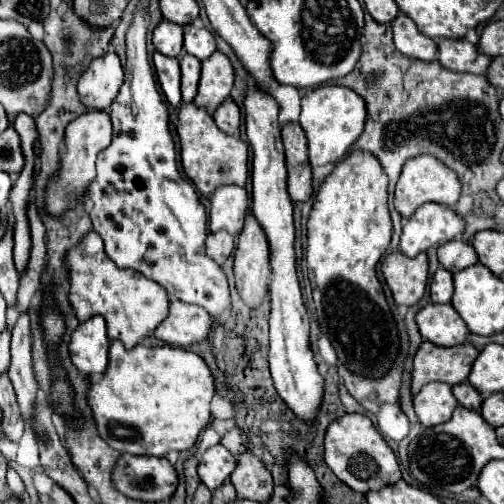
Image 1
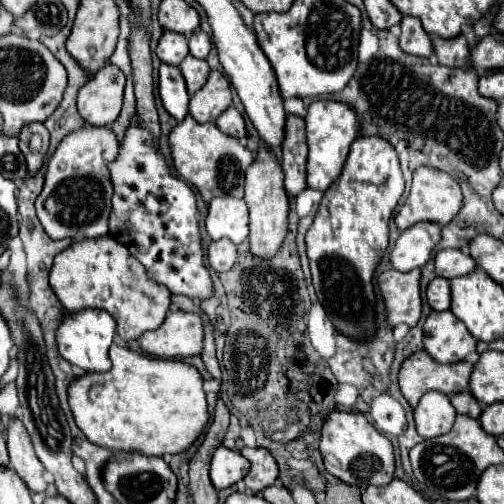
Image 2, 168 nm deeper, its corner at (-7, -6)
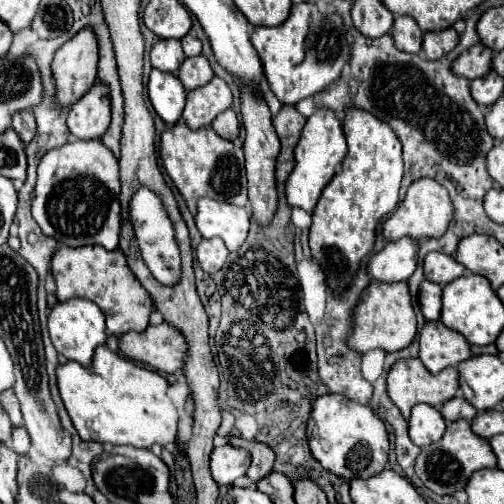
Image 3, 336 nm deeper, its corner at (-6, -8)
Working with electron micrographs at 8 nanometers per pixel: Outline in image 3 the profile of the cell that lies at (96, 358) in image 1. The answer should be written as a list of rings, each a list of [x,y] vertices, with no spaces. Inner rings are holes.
[[[67,300],[67,302],[57,302],[51,312],[49,312],[49,334],[51,342],[57,348],[59,354],[63,354],[67,360],[75,360],[83,366],[91,364],[93,352],[97,346],[105,344],[107,338],[107,328],[105,328],[105,316],[99,306],[95,306],[91,300]]]

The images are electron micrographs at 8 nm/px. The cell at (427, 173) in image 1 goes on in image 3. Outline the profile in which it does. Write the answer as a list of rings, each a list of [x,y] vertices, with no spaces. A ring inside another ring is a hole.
[[[421,178],[421,180],[415,180],[409,186],[409,190],[407,190],[405,198],[399,202],[397,210],[385,220],[383,236],[389,242],[397,242],[403,236],[413,238],[413,240],[439,238],[439,236],[445,234],[451,218],[453,218],[453,204],[449,200],[447,190],[441,184],[437,184],[435,180],[431,180],[431,178]]]

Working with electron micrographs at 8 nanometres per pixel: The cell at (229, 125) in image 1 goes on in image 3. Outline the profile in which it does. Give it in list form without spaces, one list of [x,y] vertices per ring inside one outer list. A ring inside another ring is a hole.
[[[233,110],[221,112],[221,114],[213,120],[211,126],[213,126],[213,130],[215,130],[221,138],[225,138],[225,140],[235,140],[235,138],[239,136],[239,120],[237,120],[237,116],[235,116]]]

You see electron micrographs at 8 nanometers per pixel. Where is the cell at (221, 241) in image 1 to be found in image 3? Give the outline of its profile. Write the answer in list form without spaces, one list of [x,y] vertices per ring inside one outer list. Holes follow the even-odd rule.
[[[211,238],[211,240],[201,240],[199,246],[195,248],[195,260],[201,266],[201,270],[215,274],[219,268],[223,268],[223,264],[227,262],[229,250],[225,248],[223,240],[219,238]]]

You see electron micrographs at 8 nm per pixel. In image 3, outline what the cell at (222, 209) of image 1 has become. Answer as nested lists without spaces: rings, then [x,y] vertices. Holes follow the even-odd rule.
[[[203,198],[197,204],[195,224],[197,224],[197,230],[201,232],[203,238],[219,236],[225,242],[225,246],[233,252],[247,238],[249,212],[241,206]]]

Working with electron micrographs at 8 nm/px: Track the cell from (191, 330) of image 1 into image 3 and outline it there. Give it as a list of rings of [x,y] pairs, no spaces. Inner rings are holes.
[[[163,322],[159,326],[149,326],[143,332],[123,334],[119,338],[119,350],[135,362],[171,374],[183,366],[187,344],[177,328]]]

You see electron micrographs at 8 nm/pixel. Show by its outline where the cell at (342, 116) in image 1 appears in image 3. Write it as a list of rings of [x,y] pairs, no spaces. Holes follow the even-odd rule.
[[[319,108],[313,116],[307,118],[307,124],[301,132],[301,138],[295,146],[295,168],[291,176],[285,182],[285,196],[287,204],[291,208],[301,208],[305,212],[313,212],[321,190],[327,186],[327,182],[335,176],[343,162],[343,154],[347,152],[347,142],[343,134],[341,120],[333,114],[329,108]]]

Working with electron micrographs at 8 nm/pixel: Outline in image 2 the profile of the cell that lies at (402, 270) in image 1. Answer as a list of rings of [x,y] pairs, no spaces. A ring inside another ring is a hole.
[[[390,268],[378,276],[378,286],[388,308],[388,322],[392,326],[404,322],[412,328],[420,320],[422,312],[420,276],[422,276],[420,268],[404,274]]]

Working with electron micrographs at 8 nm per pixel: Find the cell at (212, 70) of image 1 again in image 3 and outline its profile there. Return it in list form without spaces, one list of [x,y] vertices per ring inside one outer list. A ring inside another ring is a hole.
[[[213,78],[209,84],[195,88],[187,94],[183,120],[191,130],[209,126],[217,114],[231,106],[231,90],[221,78]]]

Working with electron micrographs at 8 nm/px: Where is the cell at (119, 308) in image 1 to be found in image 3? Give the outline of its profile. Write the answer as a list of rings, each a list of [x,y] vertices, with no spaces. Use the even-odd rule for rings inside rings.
[[[61,246],[53,254],[51,272],[57,284],[57,298],[61,302],[71,298],[87,298],[95,302],[105,314],[109,334],[123,336],[131,330],[143,332],[147,328],[149,314],[155,308],[147,290],[139,284],[139,280],[129,270],[121,250],[109,252],[103,246],[83,246],[83,248]]]

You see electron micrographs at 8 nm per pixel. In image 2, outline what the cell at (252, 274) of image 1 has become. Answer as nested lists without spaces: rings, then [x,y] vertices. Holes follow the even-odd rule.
[[[260,144],[254,164],[246,170],[244,182],[244,200],[250,210],[250,252],[258,260],[270,260],[284,244],[288,232],[288,196],[282,184],[282,168],[278,166],[278,158]]]

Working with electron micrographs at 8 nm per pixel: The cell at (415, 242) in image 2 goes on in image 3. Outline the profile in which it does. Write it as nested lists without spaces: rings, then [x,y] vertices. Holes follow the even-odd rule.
[[[401,238],[399,242],[389,242],[381,252],[371,256],[367,264],[367,274],[377,282],[405,282],[417,266],[417,242],[411,238]]]

